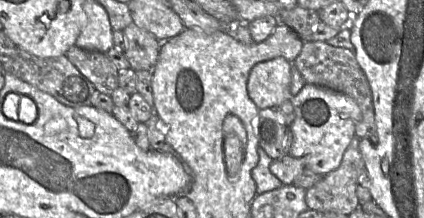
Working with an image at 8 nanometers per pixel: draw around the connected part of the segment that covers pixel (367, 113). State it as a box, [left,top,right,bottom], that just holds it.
[293,41,376,139]

